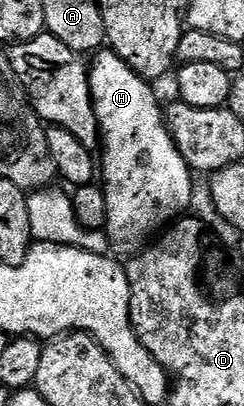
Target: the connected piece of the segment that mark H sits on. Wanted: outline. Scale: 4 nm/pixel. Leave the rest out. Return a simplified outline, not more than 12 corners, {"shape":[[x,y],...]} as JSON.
{"shape":[[89,63],[105,239],[134,257],[191,203],[152,84]]}

